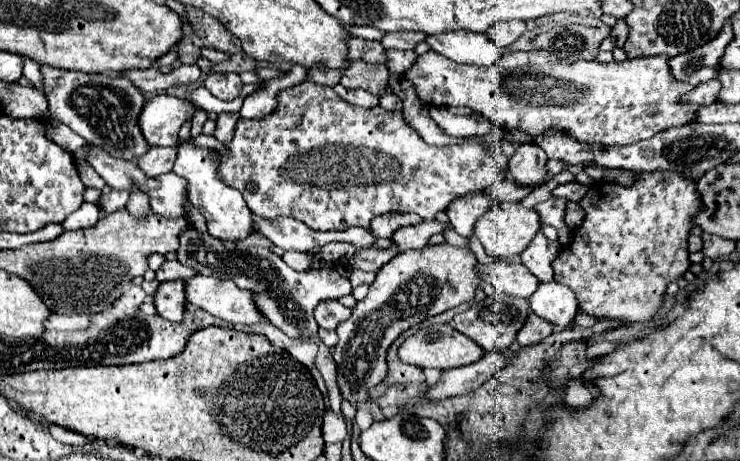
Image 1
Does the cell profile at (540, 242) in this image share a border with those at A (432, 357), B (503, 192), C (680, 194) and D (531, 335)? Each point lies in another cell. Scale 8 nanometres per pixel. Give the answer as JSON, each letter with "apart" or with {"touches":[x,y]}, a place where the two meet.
{"A":"apart","B":"apart","C":{"touches":[552,262]},"D":"apart"}

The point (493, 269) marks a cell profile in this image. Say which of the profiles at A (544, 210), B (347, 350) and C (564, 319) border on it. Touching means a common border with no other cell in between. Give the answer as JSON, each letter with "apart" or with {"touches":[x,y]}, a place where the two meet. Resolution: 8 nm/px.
{"A":"apart","B":{"touches":[480,273]},"C":{"touches":[535,289]}}

